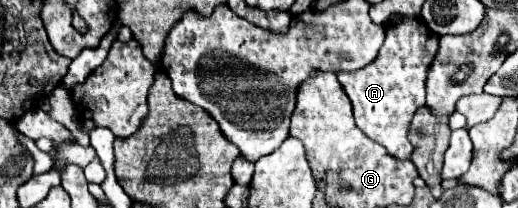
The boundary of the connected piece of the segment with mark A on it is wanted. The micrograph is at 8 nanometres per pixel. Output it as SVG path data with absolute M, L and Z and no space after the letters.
M400 16L386 28L384 44L370 66L338 74L338 82L352 102L358 128L370 136L370 140L382 144L388 154L398 160L410 160L412 144L408 142L408 128L414 112L426 102L424 80L436 52L438 34L426 28L416 16Z

